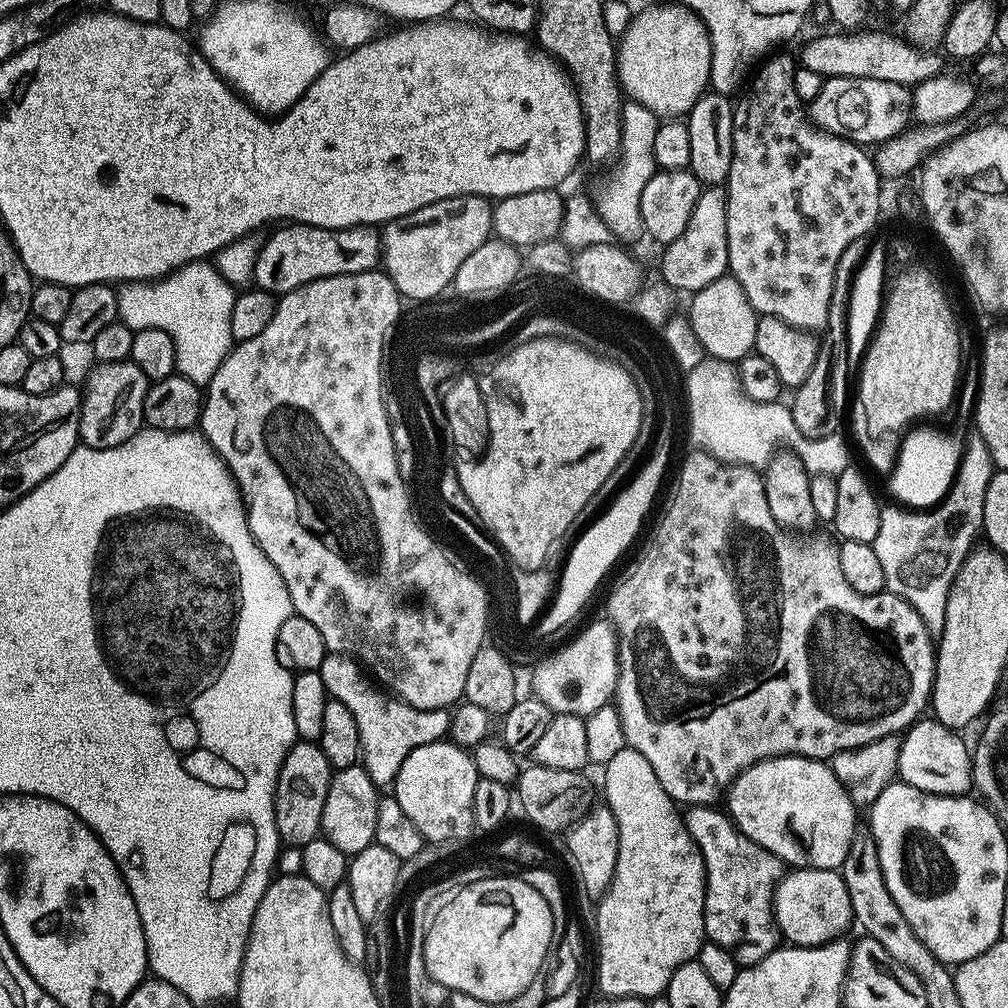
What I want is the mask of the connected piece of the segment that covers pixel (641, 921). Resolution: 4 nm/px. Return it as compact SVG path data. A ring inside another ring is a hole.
M625 746L614 758L610 758L607 764L603 765L604 772L604 796L606 806L614 814L614 818L618 822L618 862L614 866L614 878L610 882L608 889L604 891L604 895L599 897L596 908L596 944L600 947L600 988L605 997L621 998L623 996L635 996L637 998L656 998L667 989L672 972L678 970L678 966L683 964L691 964L700 955L700 947L706 942L704 934L704 859L700 853L700 848L692 841L685 828L681 815L677 812L677 805L672 797L666 794L666 790L662 786L662 782L658 782L658 774L654 774L654 770L650 766L650 762L646 762L646 758L642 758L642 754L638 754L638 750Z

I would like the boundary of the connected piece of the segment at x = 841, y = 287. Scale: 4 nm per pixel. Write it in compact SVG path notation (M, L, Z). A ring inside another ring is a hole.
M854 242L846 246L846 251L838 262L838 270L834 274L828 324L822 329L822 335L819 337L816 361L810 370L810 378L806 378L806 382L802 382L802 386L795 389L793 396L796 397L790 400L792 417L798 430L810 440L820 440L824 436L839 433L840 423L844 420L844 407L848 404L848 296L851 294L852 279L857 271L852 260L857 260L860 265L864 261L860 254L860 244Z

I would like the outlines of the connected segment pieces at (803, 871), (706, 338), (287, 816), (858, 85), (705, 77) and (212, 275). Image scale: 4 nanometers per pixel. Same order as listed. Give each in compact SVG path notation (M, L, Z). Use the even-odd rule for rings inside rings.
M797 868L781 876L772 894L772 914L776 918L779 935L783 939L785 936L789 945L798 948L816 948L820 944L829 944L831 940L841 937L848 924L853 923L846 882L839 871L831 868Z
M731 274L720 276L710 286L700 289L691 297L692 309L686 316L692 323L695 342L705 348L709 357L739 362L755 349L754 334L758 313L752 308L742 286Z
M297 742L286 754L276 783L276 829L288 846L303 846L321 835L322 806L334 775L332 764L316 742Z
M831 76L825 79L822 90L809 103L808 116L815 127L861 146L874 146L895 138L903 131L911 104L911 89L907 85L886 80Z
M678 2L652 4L641 12L637 11L619 43L616 71L621 89L625 93L630 92L637 103L649 108L657 118L683 117L692 111L692 107L704 95L712 78L710 41L704 24Z
M193 262L172 272L157 282L128 282L117 291L118 320L133 332L142 330L166 330L174 342L176 372L190 382L206 386L218 366L228 357L234 347L230 334L230 314L234 310L238 292L211 263Z

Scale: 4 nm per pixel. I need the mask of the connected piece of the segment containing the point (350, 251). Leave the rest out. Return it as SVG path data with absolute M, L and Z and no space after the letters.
M292 222L280 226L264 245L259 245L250 280L264 292L283 294L322 278L373 271L381 260L382 236L375 227L314 228Z

